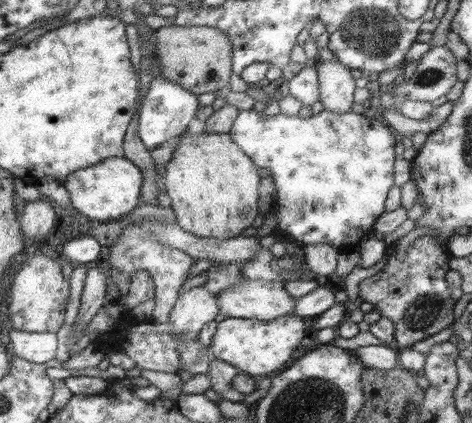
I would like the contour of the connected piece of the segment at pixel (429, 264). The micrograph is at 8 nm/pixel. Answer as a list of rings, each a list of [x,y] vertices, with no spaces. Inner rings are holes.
[[[429,235],[419,237],[405,249],[392,253],[396,244],[387,250],[381,269],[372,278],[359,284],[358,296],[375,304],[381,317],[390,318],[394,322],[394,340],[400,349],[405,349],[453,324],[456,320],[453,317],[456,301],[451,298],[452,290],[446,281],[451,254],[445,246]]]

